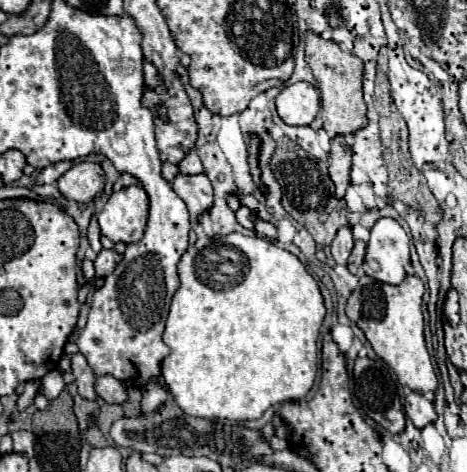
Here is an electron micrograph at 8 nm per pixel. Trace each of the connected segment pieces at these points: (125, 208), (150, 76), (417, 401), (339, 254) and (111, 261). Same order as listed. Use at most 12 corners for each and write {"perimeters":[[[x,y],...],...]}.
{"perimeters":[[[113,192],[97,214],[113,242],[139,242],[149,214],[147,192]],[[149,62],[143,64],[145,84],[149,90],[159,86],[157,68]],[[419,392],[405,398],[405,414],[417,428],[435,422],[433,404]],[[339,228],[331,242],[331,256],[345,266],[353,248],[351,230]],[[103,248],[95,258],[95,272],[109,276],[121,256],[115,250]]]}

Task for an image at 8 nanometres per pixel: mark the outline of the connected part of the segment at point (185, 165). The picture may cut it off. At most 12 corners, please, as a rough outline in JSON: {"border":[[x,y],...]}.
{"border":[[195,148],[179,162],[183,174],[203,172]]}

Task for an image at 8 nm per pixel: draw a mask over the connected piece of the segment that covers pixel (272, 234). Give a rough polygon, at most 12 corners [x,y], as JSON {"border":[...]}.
{"border":[[255,218],[255,232],[259,236],[277,240],[277,230],[269,222]]}

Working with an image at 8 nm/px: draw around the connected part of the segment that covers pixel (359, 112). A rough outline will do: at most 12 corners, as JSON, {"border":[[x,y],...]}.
{"border":[[307,32],[329,138],[367,126],[363,62]]}

